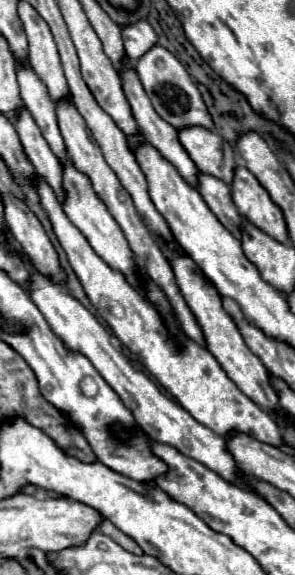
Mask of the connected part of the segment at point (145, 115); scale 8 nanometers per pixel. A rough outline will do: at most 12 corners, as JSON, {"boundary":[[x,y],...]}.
{"boundary":[[130,60],[120,72],[140,132],[196,188],[196,164],[152,110]]}

